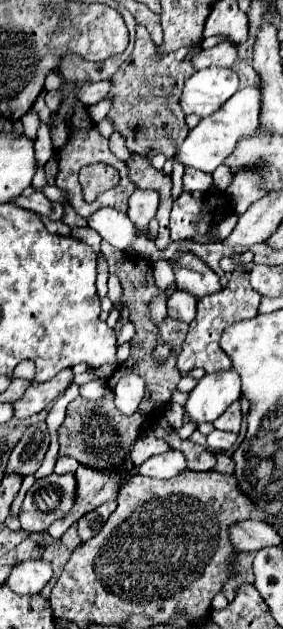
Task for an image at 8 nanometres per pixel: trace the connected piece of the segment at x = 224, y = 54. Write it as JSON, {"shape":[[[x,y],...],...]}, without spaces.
{"shape":[[[222,41],[218,43],[216,47],[210,47],[210,49],[204,49],[200,53],[196,53],[192,57],[192,67],[198,71],[198,69],[206,69],[210,65],[216,65],[216,67],[230,67],[232,63],[236,61],[236,46]]]}

